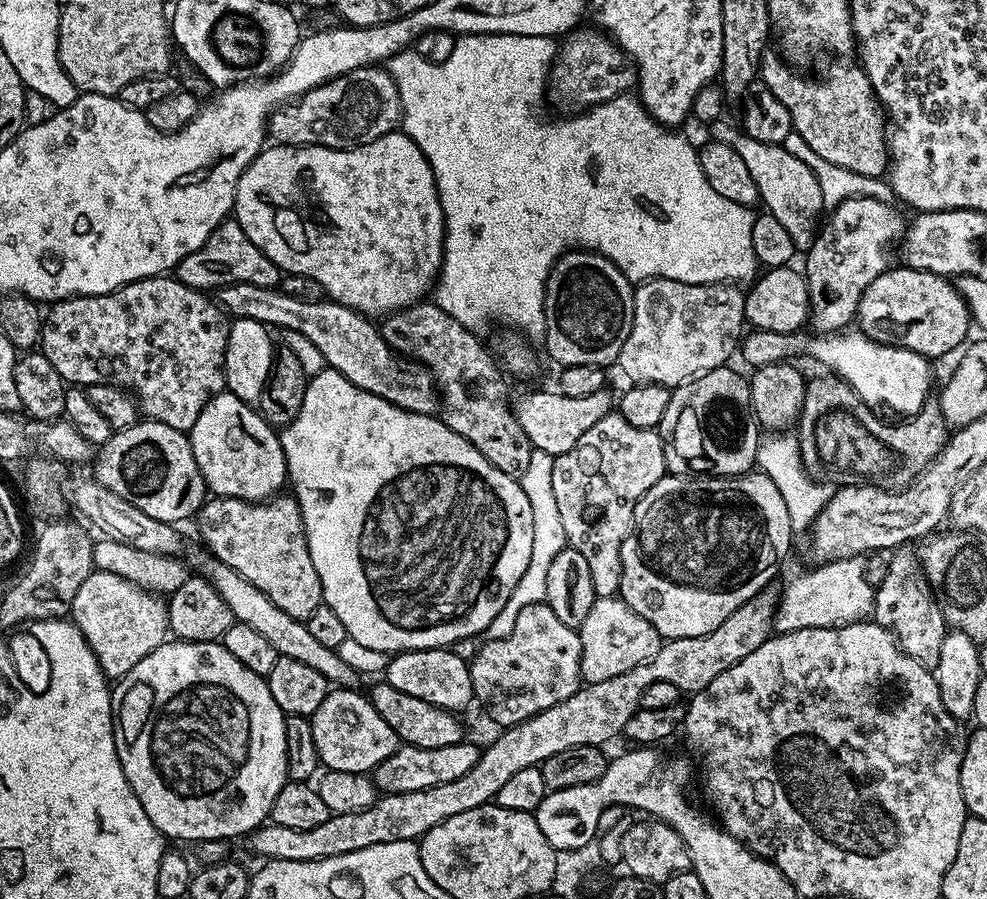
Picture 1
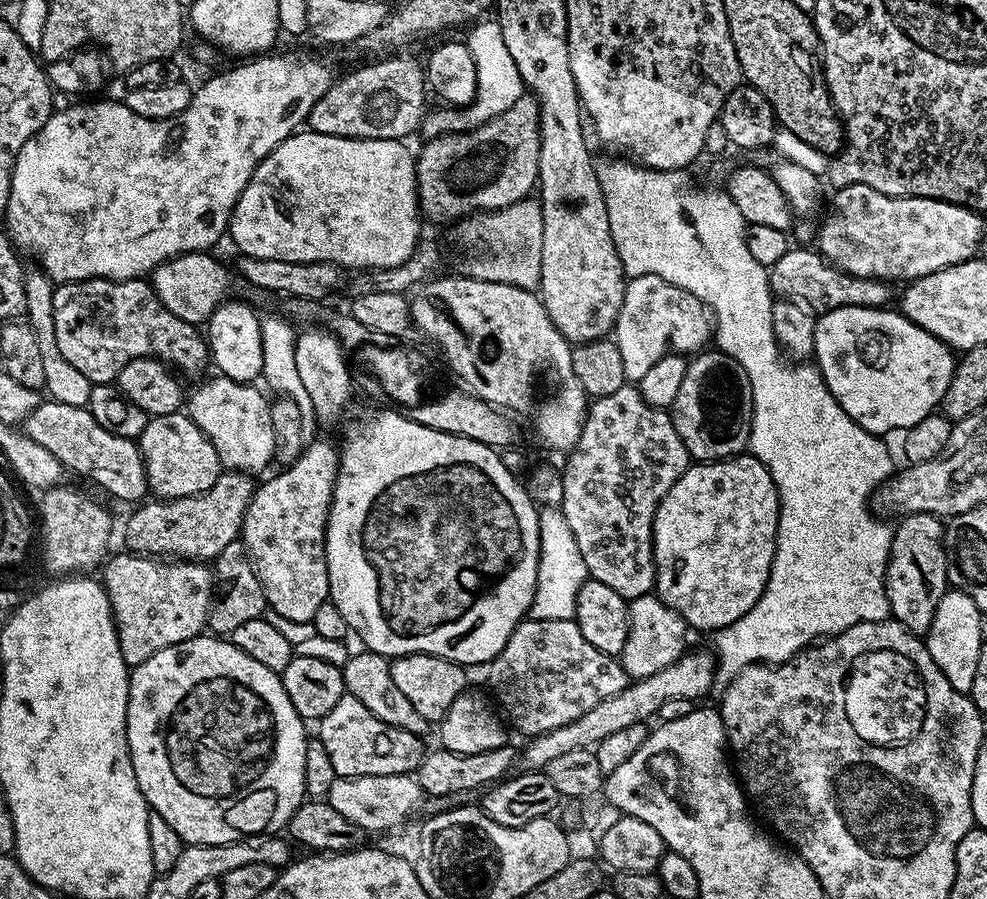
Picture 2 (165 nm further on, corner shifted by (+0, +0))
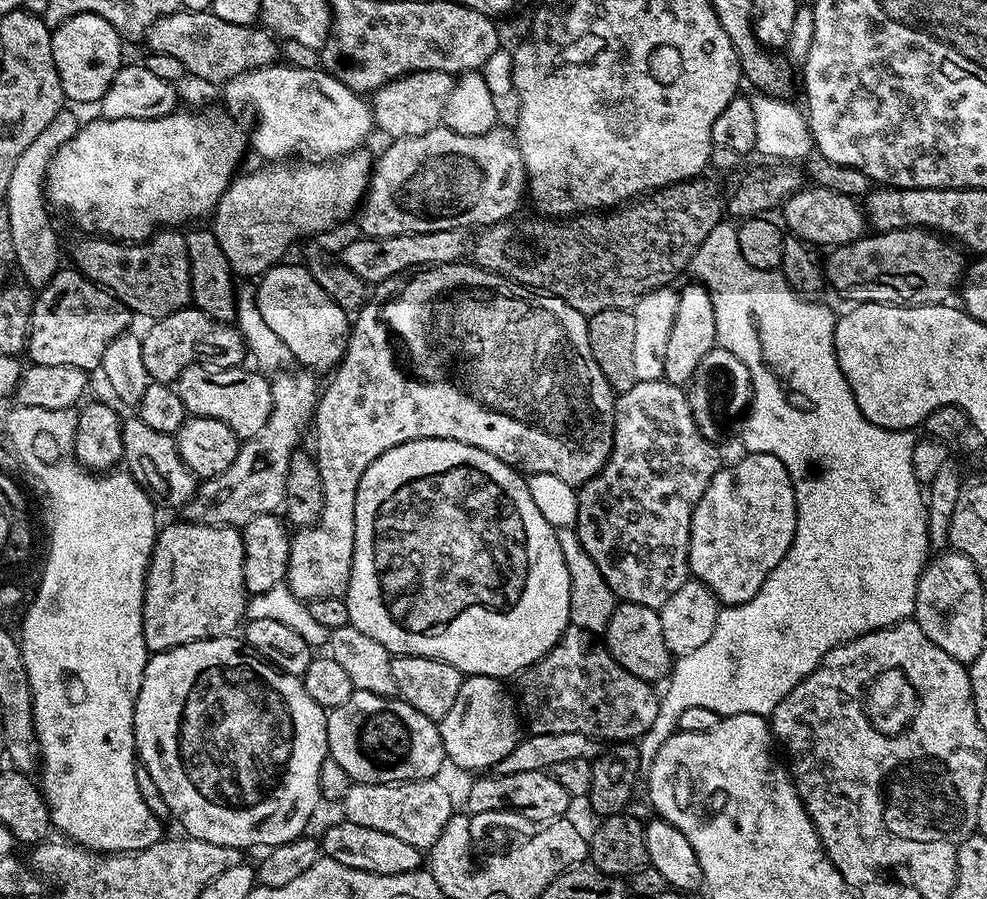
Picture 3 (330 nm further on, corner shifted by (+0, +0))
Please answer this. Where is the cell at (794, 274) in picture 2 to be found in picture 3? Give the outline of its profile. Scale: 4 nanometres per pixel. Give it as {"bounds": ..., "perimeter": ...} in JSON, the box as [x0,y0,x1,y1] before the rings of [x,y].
{"bounds":[822,228,966,304],"perimeter":[[[922,228],[865,234],[859,240],[833,247],[829,252],[832,253],[822,260],[825,281],[840,292],[861,292],[864,295],[861,297],[871,298],[877,304],[943,304],[955,288],[957,291],[966,272],[965,253],[945,237]]]}

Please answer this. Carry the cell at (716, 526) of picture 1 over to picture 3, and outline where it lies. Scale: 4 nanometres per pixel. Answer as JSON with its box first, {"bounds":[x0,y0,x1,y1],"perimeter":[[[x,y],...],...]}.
{"bounds":[688,452,796,605],"perimeter":[[[748,452],[741,460],[733,464],[725,463],[719,468],[694,506],[690,518],[688,571],[716,595],[721,605],[747,604],[764,587],[770,570],[782,562],[786,550],[790,550],[795,533],[796,493],[786,466],[782,466],[772,452]]]}

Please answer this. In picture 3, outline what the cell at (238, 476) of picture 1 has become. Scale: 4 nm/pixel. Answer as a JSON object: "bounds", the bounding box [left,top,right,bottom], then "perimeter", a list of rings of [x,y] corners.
{"bounds":[174,364,272,441],"perimeter":[[[191,364],[189,368],[182,370],[174,387],[182,398],[185,413],[226,422],[226,426],[230,426],[230,430],[234,430],[241,441],[257,436],[270,418],[272,385],[269,377],[263,376],[263,371],[247,372],[246,369],[244,366],[210,368],[203,364]]]}

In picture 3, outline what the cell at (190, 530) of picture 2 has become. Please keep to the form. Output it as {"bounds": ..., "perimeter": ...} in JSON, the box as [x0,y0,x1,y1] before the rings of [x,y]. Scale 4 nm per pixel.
{"bounds":[182,370,318,526],"perimeter":[[[308,370],[281,371],[271,377],[272,409],[266,426],[257,436],[241,443],[238,454],[222,474],[207,477],[197,487],[190,502],[182,509],[183,519],[190,524],[206,526],[243,526],[258,514],[273,514],[284,503],[286,470],[290,458],[301,447],[300,431],[309,427],[318,399],[317,377]]]}

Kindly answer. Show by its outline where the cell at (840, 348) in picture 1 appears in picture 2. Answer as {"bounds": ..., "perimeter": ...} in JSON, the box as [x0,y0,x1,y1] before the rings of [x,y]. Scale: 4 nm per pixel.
{"bounds":[814,306,958,434],"perimeter":[[[842,306],[824,312],[816,322],[814,363],[824,375],[830,394],[834,394],[842,410],[846,410],[858,426],[877,434],[899,433],[933,415],[939,409],[940,400],[950,386],[958,363],[953,349],[934,338],[934,334],[907,320],[903,312],[888,311],[887,307]]]}

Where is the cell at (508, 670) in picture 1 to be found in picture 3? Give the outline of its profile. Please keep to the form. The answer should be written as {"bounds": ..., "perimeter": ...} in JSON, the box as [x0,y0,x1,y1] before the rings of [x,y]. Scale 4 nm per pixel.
{"bounds":[514,626,660,742],"perimeter":[[[575,626],[565,627],[556,645],[538,662],[523,669],[516,682],[514,696],[518,701],[518,711],[527,731],[534,736],[586,734],[603,738],[608,742],[632,742],[642,734],[646,734],[650,722],[654,722],[654,714],[658,714],[660,705],[657,689],[652,689],[655,687],[649,681],[630,674],[630,670],[623,668],[593,633]]]}

